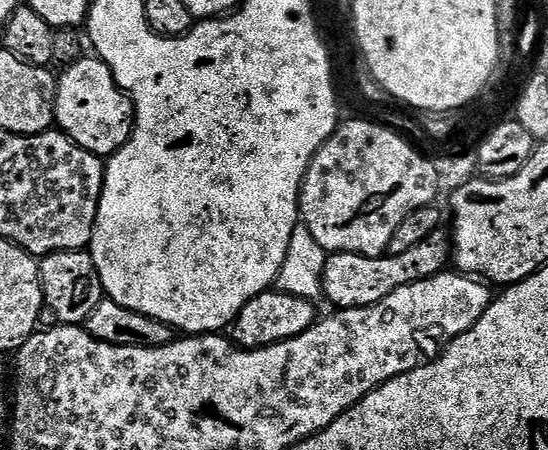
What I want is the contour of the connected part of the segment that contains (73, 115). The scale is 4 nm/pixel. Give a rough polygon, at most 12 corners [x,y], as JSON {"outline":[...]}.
{"outline":[[102,60],[60,73],[56,127],[108,158],[133,132],[133,101]]}

